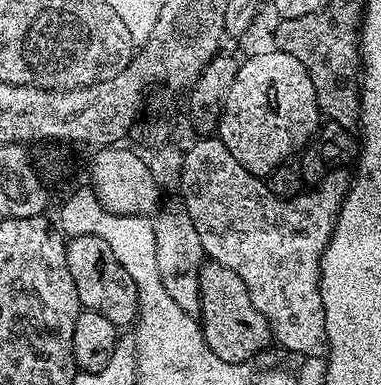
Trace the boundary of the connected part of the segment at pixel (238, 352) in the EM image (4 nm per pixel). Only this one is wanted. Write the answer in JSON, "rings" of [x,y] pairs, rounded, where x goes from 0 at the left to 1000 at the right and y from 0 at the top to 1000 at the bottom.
{"rings":[[[554,675],[538,678],[525,696],[520,834],[551,914],[596,940],[648,943],[682,909],[703,906],[717,886],[714,857],[688,810],[667,800],[667,779],[656,779],[656,758],[646,738],[635,738],[635,717]]]}

